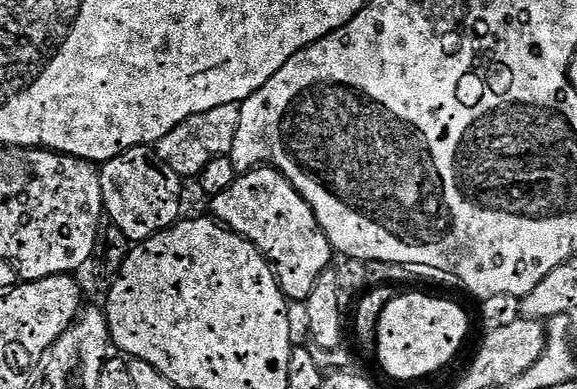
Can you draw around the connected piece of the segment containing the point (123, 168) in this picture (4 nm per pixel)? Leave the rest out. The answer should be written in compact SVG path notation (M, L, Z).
M139 147L131 149L122 154L121 157L109 162L101 170L102 174L102 200L108 206L108 213L122 220L122 233L126 237L134 237L135 242L145 241L152 234L157 233L159 229L169 229L183 216L182 213L182 185L183 178L168 167L158 158L157 152L147 151Z

